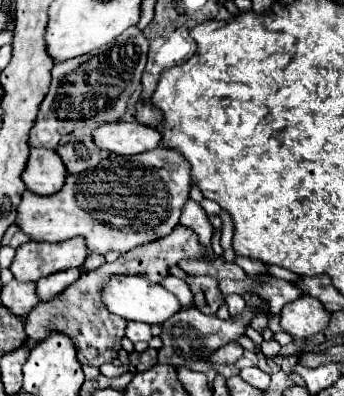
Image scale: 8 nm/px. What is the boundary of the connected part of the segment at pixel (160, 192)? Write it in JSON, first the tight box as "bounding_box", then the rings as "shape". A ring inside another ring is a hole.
{"bounding_box":[15,147,191,255],"shape":[[[157,147],[153,151],[145,151],[137,155],[115,155],[113,159],[101,161],[95,169],[87,173],[69,175],[59,193],[43,197],[33,191],[25,191],[17,207],[15,225],[33,241],[59,243],[71,237],[83,237],[91,253],[97,253],[97,255],[107,255],[109,251],[127,253],[137,245],[145,245],[161,237],[167,237],[179,225],[183,205],[189,199],[189,189],[191,189],[189,165],[173,149]],[[87,193],[91,193],[91,199],[95,203],[87,203]]]}

